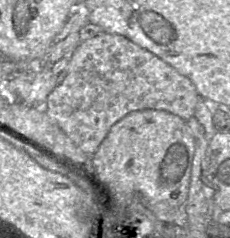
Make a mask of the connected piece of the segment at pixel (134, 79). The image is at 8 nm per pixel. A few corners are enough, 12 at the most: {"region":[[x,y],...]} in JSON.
{"region":[[119,34],[80,41],[44,111],[93,155],[132,111],[188,120],[192,81]]}

